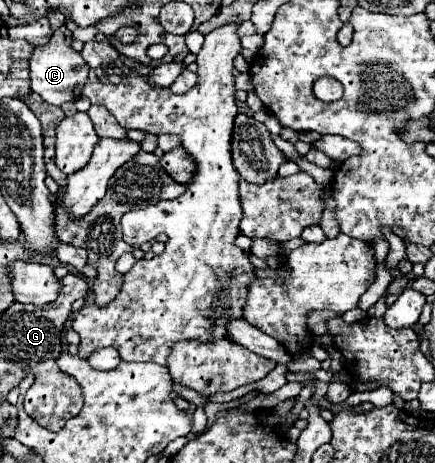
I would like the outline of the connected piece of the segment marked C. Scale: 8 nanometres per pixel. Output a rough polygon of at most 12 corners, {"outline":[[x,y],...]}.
{"outline":[[61,29],[35,47],[31,89],[51,105],[81,95],[89,65]]}

